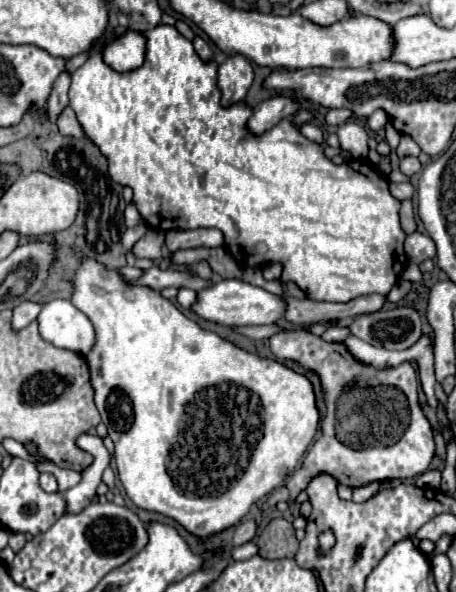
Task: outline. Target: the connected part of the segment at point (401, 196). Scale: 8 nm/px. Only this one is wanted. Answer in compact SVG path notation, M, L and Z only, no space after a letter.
M390 183L390 193L398 199L398 201L404 201L404 199L412 199L414 195L414 187L412 183Z

